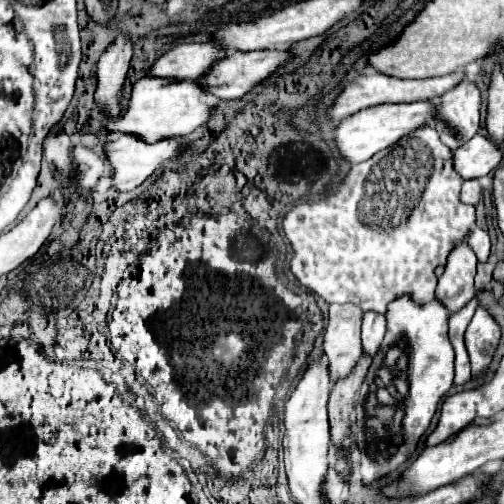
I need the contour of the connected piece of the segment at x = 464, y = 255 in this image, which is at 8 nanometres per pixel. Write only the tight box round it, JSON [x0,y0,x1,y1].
[436,243,476,311]

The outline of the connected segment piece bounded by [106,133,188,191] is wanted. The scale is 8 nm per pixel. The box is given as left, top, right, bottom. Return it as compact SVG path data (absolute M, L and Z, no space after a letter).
M128 133L110 135L108 145L106 145L106 153L114 165L114 179L116 179L114 187L120 191L132 191L132 189L140 187L148 177L154 175L156 169L164 167L168 161L182 157L186 149L188 149L188 145L184 141L178 141L178 139L160 139L156 143L146 143L140 137L128 135Z

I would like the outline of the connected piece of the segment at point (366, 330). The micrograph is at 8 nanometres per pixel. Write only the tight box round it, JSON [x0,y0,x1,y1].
[362,311,386,357]

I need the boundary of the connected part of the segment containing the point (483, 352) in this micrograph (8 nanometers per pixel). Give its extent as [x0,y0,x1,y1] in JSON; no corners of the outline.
[466,307,500,379]

